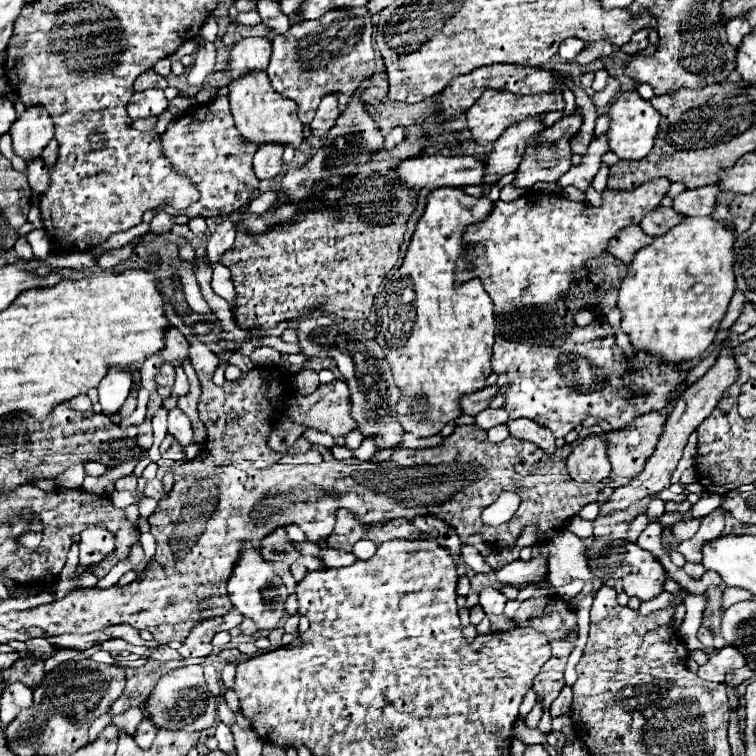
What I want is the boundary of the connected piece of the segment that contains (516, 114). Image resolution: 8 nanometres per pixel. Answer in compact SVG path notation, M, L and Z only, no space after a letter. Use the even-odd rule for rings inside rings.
M487 89L477 103L466 112L467 128L471 132L472 140L479 145L487 145L497 141L499 137L493 137L493 133L503 133L507 127L533 117L533 115L541 115L541 113L549 113L549 111L563 111L563 99L559 99L559 93L539 93L539 95L525 95L525 97L517 97L513 93L505 93L505 91L493 91Z

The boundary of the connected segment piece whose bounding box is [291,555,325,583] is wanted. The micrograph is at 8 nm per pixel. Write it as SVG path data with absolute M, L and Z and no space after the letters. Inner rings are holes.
M301 555L293 565L291 565L291 573L293 573L293 579L299 583L307 573L311 571L317 571L317 569L323 569L323 561L319 561L317 557L311 557L311 555Z

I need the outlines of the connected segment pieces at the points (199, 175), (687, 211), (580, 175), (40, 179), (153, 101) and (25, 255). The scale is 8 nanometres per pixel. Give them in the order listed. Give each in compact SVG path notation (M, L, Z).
M217 97L211 103L199 105L189 113L181 115L179 119L171 121L169 129L161 135L161 143L173 167L185 171L185 175L191 181L195 181L195 185L201 189L201 197L197 203L180 212L164 205L163 211L166 213L173 217L187 215L189 219L193 217L207 219L207 217L237 213L251 201L251 193L259 185L259 179L255 177L251 167L251 159L257 147L245 141L241 133L237 133L227 97Z
M707 185L699 189L683 191L673 199L673 209L685 217L697 217L697 215L713 215L715 211L715 199L719 195L717 185Z
M607 135L595 137L595 139L591 141L587 153L581 157L581 163L579 163L579 165L573 165L573 167L557 181L559 189L565 189L567 185L573 185L573 187L577 187L577 189L581 189L581 191L585 193L600 168L603 153L607 153L607 151L609 151L609 147L607 147Z
M33 161L33 165L27 165L27 179L31 189L47 189L49 187L49 169L43 161Z
M151 89L151 91L141 91L141 93L133 93L127 111L129 117L133 120L139 118L148 118L152 116L160 116L168 107L168 100L164 91L161 89Z
M19 237L19 239L17 239L17 243L15 243L15 251L17 251L18 257L23 259L23 261L33 259L31 247L29 247L29 243L27 243L27 239L25 239L25 237Z

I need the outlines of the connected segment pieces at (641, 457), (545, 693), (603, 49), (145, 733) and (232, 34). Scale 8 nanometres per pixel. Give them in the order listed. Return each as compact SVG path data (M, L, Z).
M651 411L651 413L645 413L645 415L637 417L625 429L604 432L599 425L595 425L595 427L583 428L579 432L579 437L585 439L593 431L600 431L600 433L596 434L609 443L609 461L613 465L613 469L611 469L611 479L613 479L611 487L617 487L617 485L623 485L623 481L631 481L633 477L637 477L637 473L643 471L647 459L653 455L653 451L657 447L657 441L659 441L659 437L663 433L663 425L665 423L667 423L667 417L663 413Z
M567 645L559 647L559 653L553 655L543 667L541 667L541 673L535 677L533 681L533 691L537 693L537 699L543 707L543 711L549 711L551 703L555 701L555 697L559 695L559 691L563 689L565 685L565 679L563 679L563 669L567 665L567 657L569 657L569 649Z
M605 39L605 41L587 43L587 47L579 53L577 61L579 61L581 65L589 65L591 61L595 61L595 59L599 59L599 57L605 57L605 55L611 55L613 51L617 51L617 47L615 47L615 45L609 45L607 39Z
M145 717L145 719L137 725L137 731L135 731L133 739L135 739L135 743L137 743L141 749L149 749L151 743L153 743L153 739L155 739L155 733L157 733L157 729L153 729L153 721L149 721L149 719Z
M231 21L231 23L227 25L227 31L225 31L225 35L221 37L221 41L223 41L227 47L231 47L231 45L239 43L239 41L245 39L245 37L255 36L266 37L271 40L275 34L271 29L265 27L263 23L253 27L245 27L245 25L241 25L241 23L233 23L233 21Z

